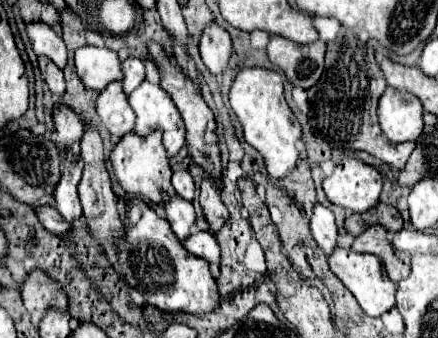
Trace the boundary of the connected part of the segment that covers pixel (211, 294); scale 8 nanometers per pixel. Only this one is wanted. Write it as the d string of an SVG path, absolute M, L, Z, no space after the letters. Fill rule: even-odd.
M143 200L129 202L129 218L125 222L125 242L119 242L119 260L121 272L131 288L145 294L147 304L151 302L163 312L189 312L189 314L207 314L219 306L219 292L215 278L211 276L209 264L219 264L221 248L211 232L195 232L179 242L171 232L171 226L165 218L159 218L151 206ZM135 202L135 210L133 210ZM185 248L195 254L191 256ZM205 258L205 260L199 260Z

